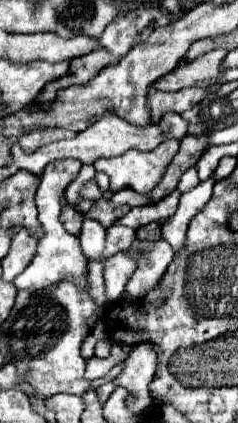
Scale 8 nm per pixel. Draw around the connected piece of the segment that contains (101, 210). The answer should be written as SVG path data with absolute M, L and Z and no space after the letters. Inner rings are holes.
M114 193L111 199L102 197L95 200L93 207L85 215L99 221L104 227L109 228L118 219L114 210L119 206L122 206L121 195Z

